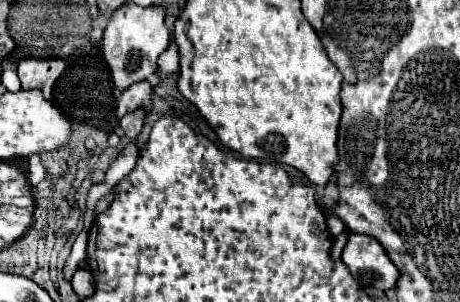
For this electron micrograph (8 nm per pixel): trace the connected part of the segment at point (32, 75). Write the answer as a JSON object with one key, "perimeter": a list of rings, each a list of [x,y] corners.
{"perimeter":[[[25,58],[17,64],[17,74],[21,80],[23,90],[39,88],[47,100],[53,98],[53,84],[67,68],[65,60],[37,60],[37,58]]]}

